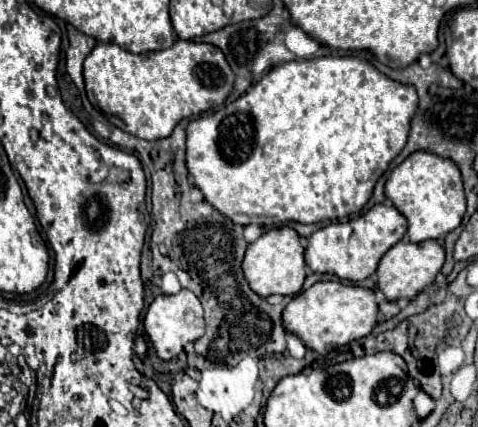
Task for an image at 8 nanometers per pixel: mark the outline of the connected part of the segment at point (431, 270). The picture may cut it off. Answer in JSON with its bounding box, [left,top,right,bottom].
[378,240,444,300]

